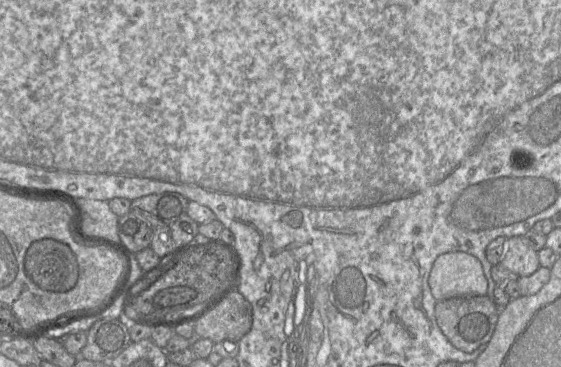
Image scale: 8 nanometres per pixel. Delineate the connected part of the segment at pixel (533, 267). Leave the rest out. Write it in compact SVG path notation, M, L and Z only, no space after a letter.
M522 237L506 238L506 251L500 265L519 277L530 276L538 270L537 252L524 243Z

